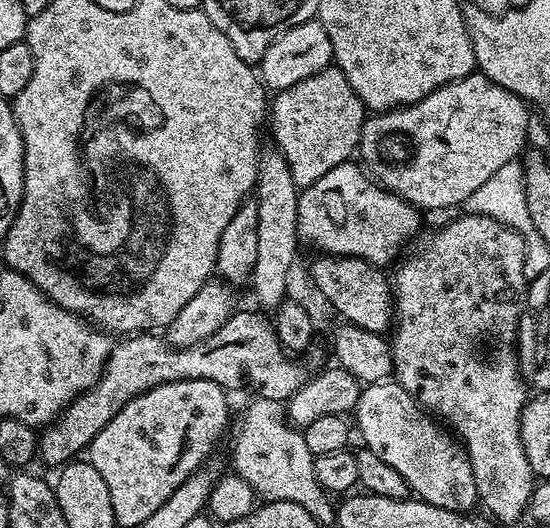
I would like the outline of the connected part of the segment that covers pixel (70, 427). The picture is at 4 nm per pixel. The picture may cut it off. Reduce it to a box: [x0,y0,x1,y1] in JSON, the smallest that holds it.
[39,312,307,467]

